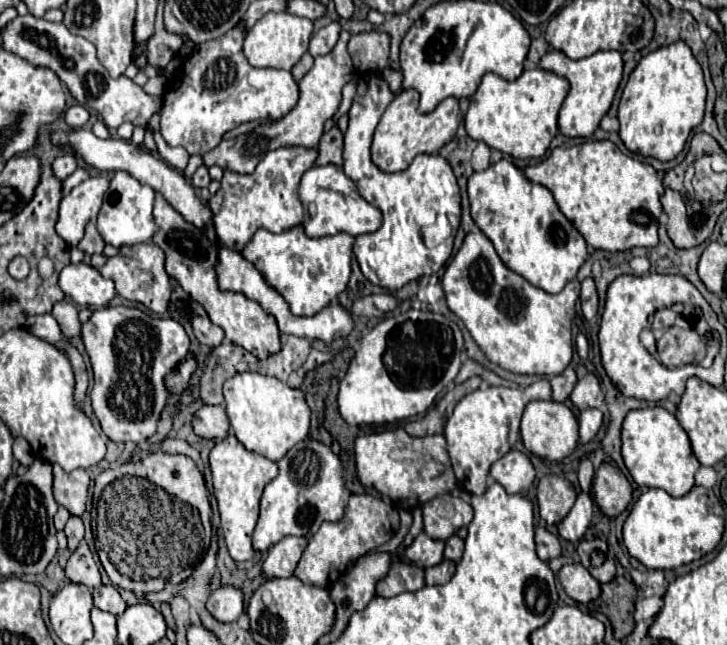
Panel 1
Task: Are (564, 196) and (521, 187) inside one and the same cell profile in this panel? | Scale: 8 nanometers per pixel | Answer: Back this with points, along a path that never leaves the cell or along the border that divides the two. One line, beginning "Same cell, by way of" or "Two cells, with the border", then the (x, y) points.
Two cells, with the border (524, 171), (525, 176), (531, 182), (541, 184), (541, 186), (547, 187), (553, 193), (559, 210), (575, 226), (577, 232), (585, 238), (588, 246)

